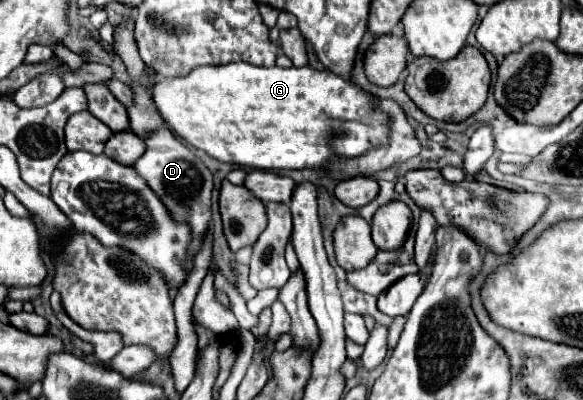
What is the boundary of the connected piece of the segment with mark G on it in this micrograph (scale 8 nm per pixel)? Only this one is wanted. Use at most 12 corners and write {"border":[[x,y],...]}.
{"border":[[201,66],[153,84],[219,162],[321,168],[387,140],[329,70]]}

